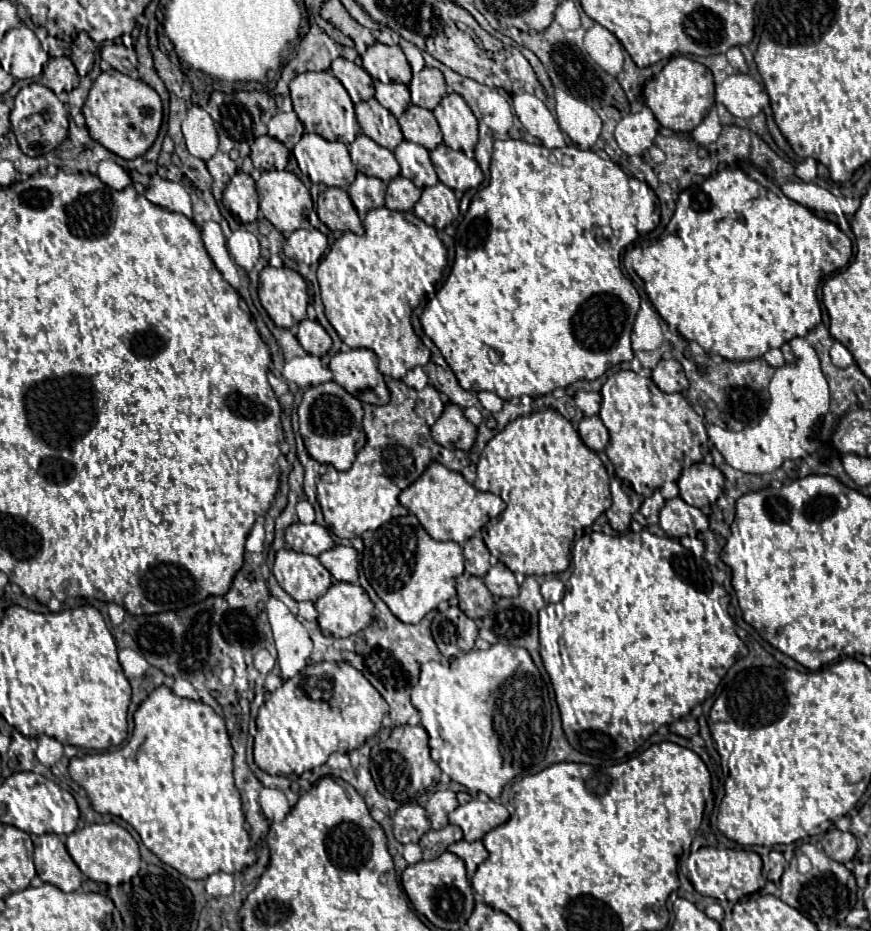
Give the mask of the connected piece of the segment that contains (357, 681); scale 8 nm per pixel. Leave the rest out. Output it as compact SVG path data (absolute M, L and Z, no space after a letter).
M319 662L305 666L297 676L283 682L281 688L265 696L265 704L257 716L255 736L255 764L271 776L303 774L317 766L323 766L333 752L349 752L359 748L367 738L379 732L383 714L389 706L383 696L371 686L371 682L347 662Z

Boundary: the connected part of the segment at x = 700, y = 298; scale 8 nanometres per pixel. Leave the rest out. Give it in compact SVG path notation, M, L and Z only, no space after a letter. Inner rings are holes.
M741 164L741 166L731 166L731 168L719 172L713 178L707 178L703 184L699 184L695 188L683 190L683 194L679 194L679 198L677 198L675 214L673 214L671 222L667 224L665 232L655 240L645 240L645 242L639 242L639 244L631 246L625 254L625 258L623 258L623 266L629 274L637 274L643 280L643 288L645 288L651 304L655 306L655 310L661 314L661 318L669 326L677 328L677 332L683 338L697 342L711 356L719 354L719 356L723 356L727 360L733 360L733 362L745 362L745 360L761 358L771 348L781 348L785 342L789 342L795 336L805 336L809 330L813 330L821 322L817 286L823 282L823 278L841 270L849 262L851 252L853 252L851 240L835 224L817 218L809 208L805 208L797 202L791 202L781 192L781 188L777 184L769 182L751 164Z

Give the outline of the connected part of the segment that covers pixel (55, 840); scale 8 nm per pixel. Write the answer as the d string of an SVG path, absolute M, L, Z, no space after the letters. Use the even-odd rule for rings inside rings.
M43 834L33 836L33 842L37 876L63 892L79 890L83 884L83 874L75 866L75 862L71 862L71 856L67 854L67 848L61 838L57 834Z

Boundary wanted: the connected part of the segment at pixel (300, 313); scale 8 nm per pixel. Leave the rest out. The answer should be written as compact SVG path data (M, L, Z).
M265 266L259 274L259 302L277 328L291 328L307 318L307 284L291 268Z

